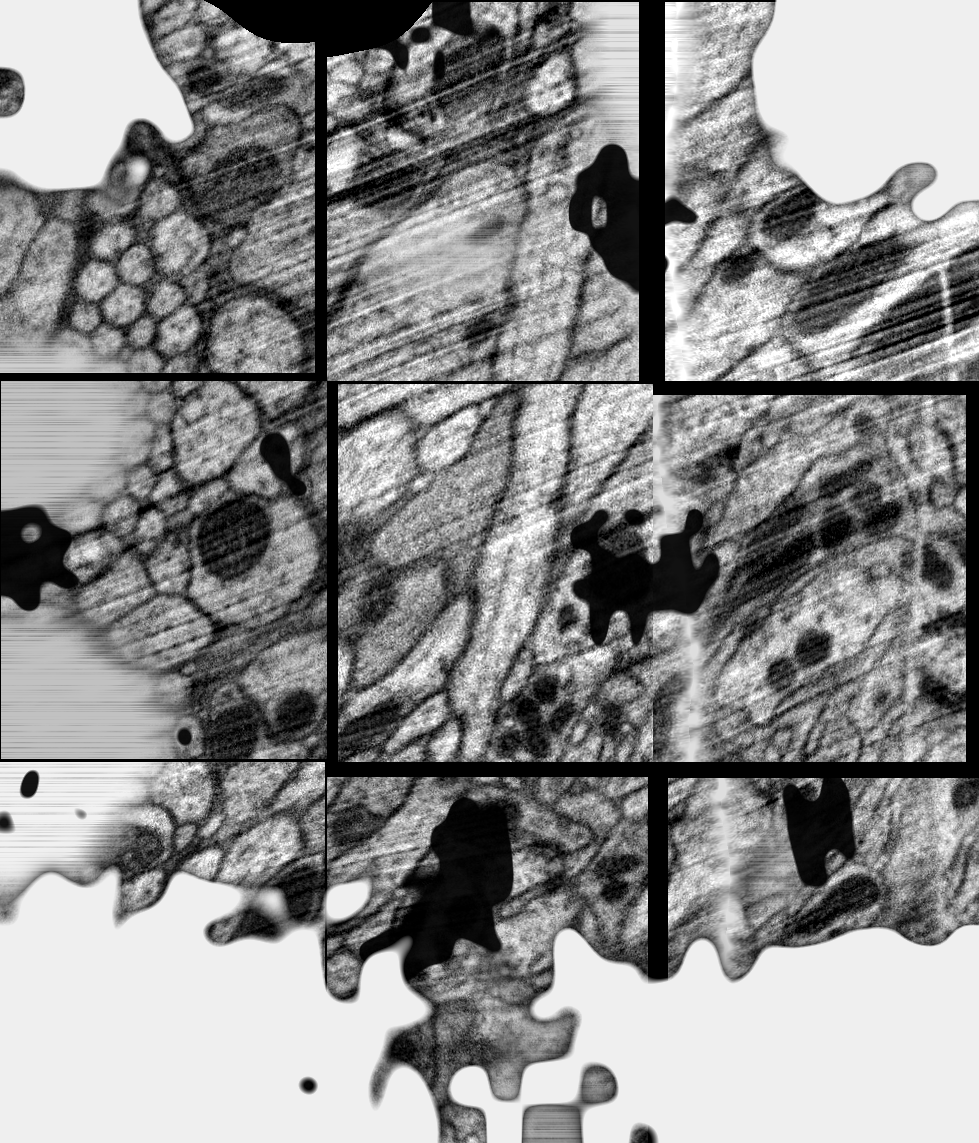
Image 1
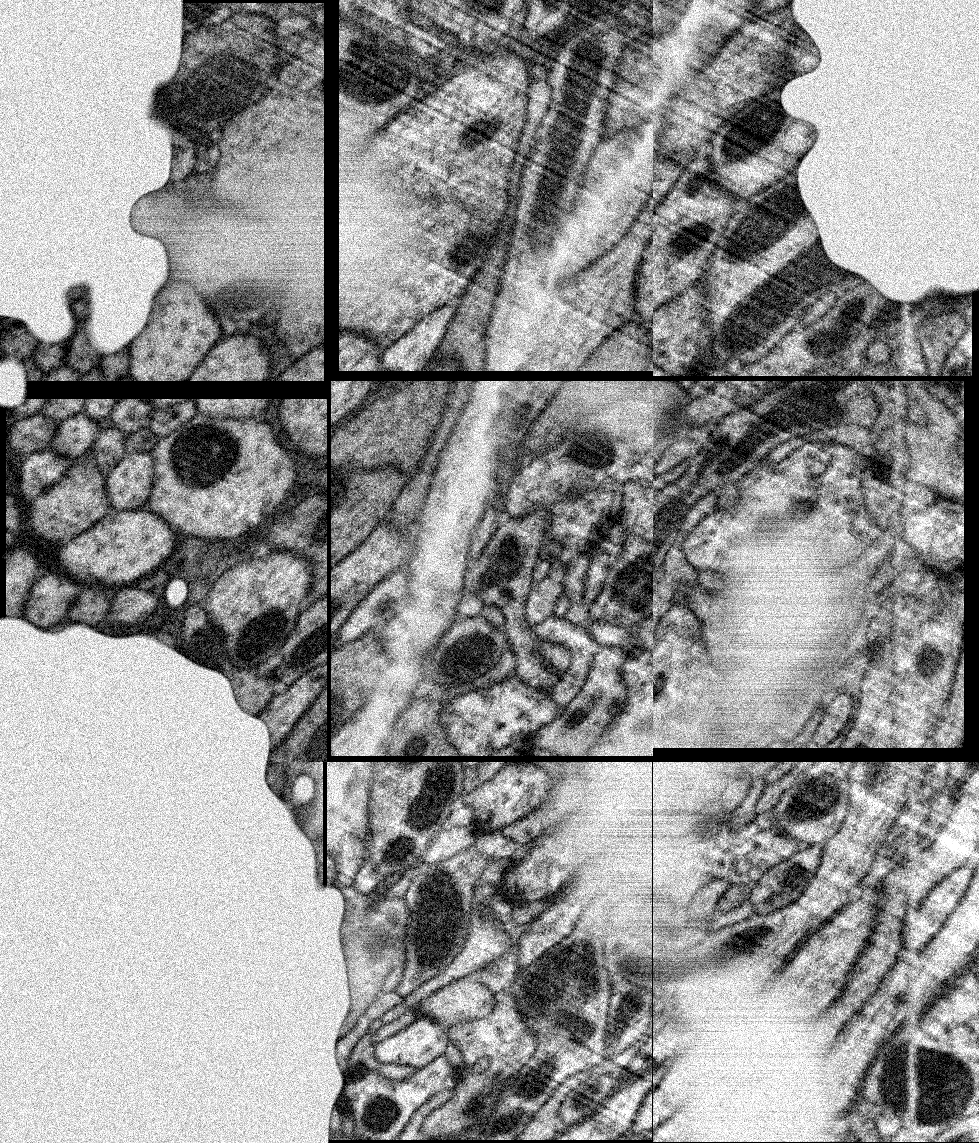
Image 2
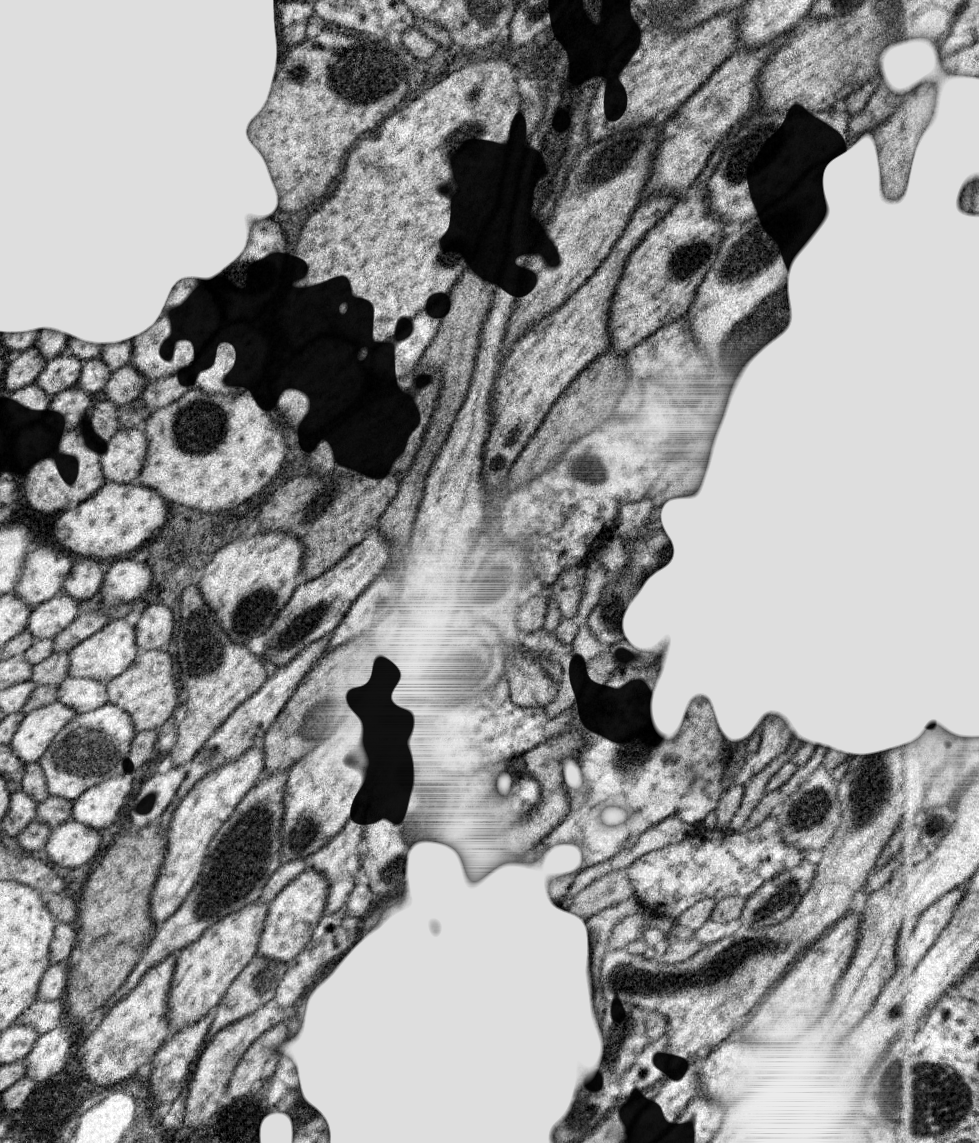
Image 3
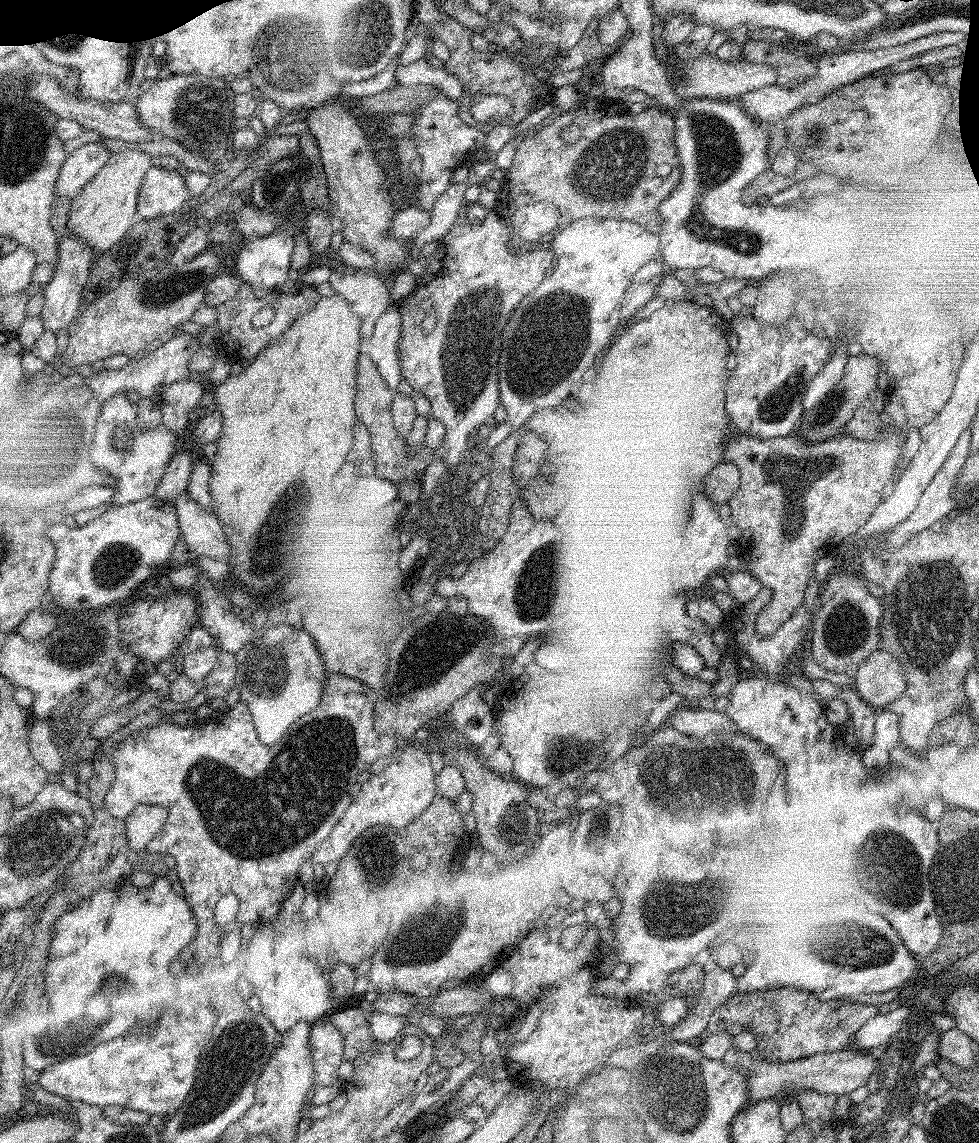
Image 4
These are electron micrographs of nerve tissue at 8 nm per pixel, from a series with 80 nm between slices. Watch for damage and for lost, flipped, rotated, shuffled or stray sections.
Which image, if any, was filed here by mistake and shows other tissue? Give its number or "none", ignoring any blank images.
4

